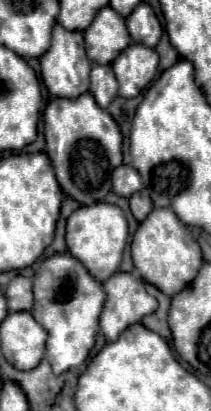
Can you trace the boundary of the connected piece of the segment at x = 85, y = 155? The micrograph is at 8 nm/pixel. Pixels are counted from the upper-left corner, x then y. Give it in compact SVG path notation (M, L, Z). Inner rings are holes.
M84 93L76 99L52 99L44 111L44 137L46 137L46 155L52 159L56 179L64 193L74 197L82 205L98 203L110 191L110 173L122 163L122 135L116 121L98 107L92 99L92 93Z

